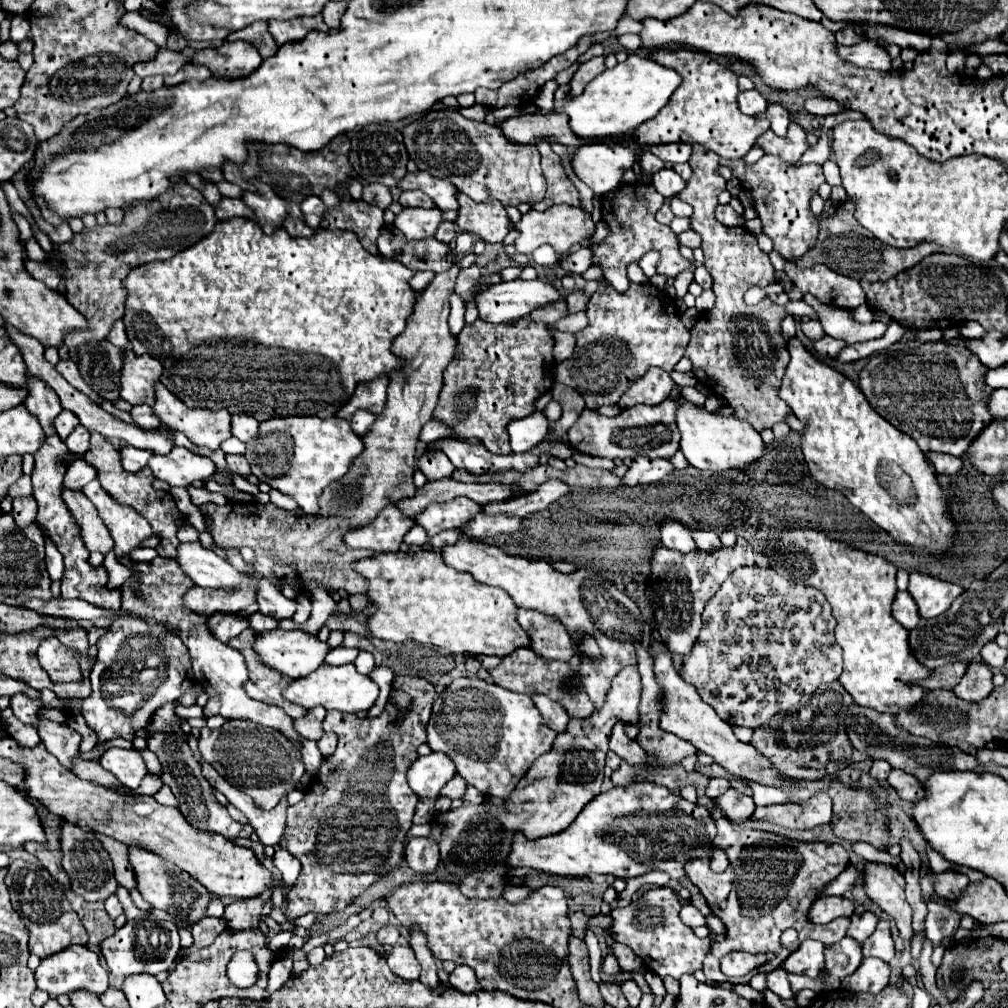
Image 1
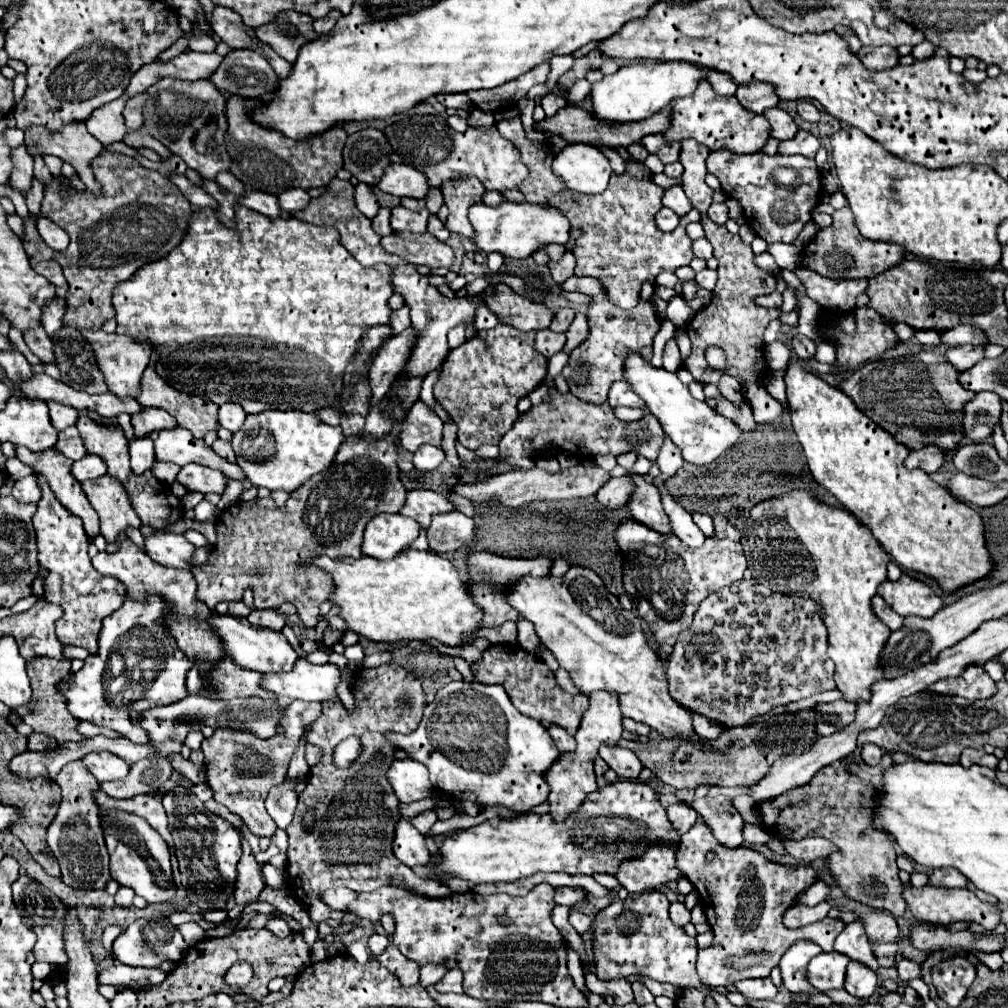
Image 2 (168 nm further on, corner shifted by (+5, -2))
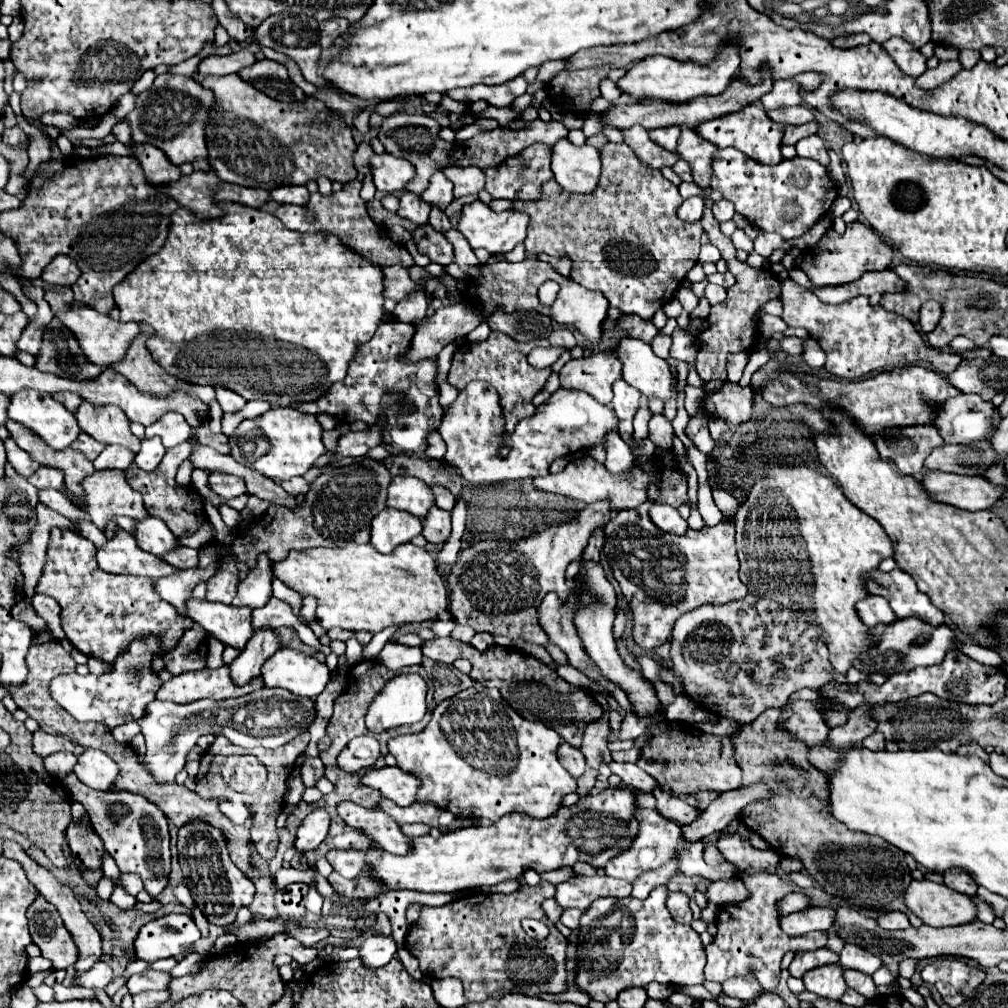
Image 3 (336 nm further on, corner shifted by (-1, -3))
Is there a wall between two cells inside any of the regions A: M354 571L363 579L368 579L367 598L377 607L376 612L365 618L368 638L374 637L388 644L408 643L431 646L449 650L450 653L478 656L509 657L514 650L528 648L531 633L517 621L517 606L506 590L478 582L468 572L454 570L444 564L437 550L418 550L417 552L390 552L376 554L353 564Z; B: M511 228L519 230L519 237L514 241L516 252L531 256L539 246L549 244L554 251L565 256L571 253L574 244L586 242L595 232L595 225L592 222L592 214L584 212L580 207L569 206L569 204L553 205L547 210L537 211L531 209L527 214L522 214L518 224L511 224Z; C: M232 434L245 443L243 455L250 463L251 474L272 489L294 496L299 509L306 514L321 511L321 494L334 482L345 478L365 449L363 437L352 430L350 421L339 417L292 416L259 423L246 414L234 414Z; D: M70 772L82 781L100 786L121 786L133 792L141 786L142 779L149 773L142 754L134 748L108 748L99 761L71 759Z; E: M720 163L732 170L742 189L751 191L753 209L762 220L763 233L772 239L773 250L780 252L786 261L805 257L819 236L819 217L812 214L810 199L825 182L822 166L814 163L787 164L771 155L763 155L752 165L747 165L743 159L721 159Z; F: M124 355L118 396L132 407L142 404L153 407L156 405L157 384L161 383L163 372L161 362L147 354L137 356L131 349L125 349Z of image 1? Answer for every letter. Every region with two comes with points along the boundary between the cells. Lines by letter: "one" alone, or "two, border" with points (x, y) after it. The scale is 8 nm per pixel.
A: one
B: one
C: two, border (259, 423), (257, 435), (245, 443)
D: two, border (99, 761), (118, 780), (120, 785)
E: one
F: one

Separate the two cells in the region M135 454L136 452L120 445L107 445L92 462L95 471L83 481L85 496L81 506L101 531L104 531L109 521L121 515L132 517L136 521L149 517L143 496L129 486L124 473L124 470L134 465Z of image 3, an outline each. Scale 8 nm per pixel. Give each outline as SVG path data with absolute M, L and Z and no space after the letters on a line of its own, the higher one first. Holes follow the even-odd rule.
M107 445L102 453L93 460L95 471L104 469L126 470L134 465L136 452L120 445Z
M104 469L94 471L92 475L84 479L83 486L85 496L81 506L101 531L104 531L109 521L121 515L132 517L136 521L143 521L143 519L149 517L147 507L143 502L143 496L129 486L124 470Z

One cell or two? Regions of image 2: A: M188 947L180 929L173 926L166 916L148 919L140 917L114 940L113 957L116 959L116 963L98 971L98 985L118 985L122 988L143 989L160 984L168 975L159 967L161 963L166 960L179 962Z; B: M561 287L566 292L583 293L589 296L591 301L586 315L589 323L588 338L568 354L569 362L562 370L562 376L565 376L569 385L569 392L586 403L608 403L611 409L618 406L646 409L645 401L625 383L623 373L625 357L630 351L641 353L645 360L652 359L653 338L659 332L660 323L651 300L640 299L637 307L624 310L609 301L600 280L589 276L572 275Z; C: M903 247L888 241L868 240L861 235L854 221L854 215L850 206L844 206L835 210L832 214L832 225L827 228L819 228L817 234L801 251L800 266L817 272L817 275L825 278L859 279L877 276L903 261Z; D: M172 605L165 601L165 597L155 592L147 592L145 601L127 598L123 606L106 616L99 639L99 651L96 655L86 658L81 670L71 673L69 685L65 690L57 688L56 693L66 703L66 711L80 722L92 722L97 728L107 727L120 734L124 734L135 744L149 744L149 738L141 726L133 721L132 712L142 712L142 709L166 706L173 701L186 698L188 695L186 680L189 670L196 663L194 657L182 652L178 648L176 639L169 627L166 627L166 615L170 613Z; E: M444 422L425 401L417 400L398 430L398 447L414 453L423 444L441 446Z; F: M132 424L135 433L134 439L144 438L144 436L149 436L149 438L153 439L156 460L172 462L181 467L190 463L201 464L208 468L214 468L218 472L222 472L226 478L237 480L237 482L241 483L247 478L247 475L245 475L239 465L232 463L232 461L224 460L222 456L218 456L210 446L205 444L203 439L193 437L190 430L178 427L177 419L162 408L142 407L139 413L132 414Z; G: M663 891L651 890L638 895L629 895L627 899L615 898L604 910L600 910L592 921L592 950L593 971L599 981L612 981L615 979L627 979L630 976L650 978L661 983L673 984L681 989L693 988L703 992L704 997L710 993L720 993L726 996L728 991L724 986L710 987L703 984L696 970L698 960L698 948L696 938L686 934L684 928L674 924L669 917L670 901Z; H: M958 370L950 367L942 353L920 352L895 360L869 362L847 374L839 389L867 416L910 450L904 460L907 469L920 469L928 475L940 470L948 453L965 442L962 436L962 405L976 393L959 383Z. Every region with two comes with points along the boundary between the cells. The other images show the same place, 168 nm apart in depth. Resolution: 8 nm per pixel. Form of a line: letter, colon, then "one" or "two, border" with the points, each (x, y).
A: two, border (116, 961), (129, 965), (158, 967)
B: two, border (623, 380), (616, 380), (609, 387), (606, 402)
C: one
D: one
E: one
F: two, border (177, 427), (173, 427), (170, 430), (152, 431), (148, 435)
G: one
H: two, border (910, 450), (931, 443), (941, 447), (947, 453)

